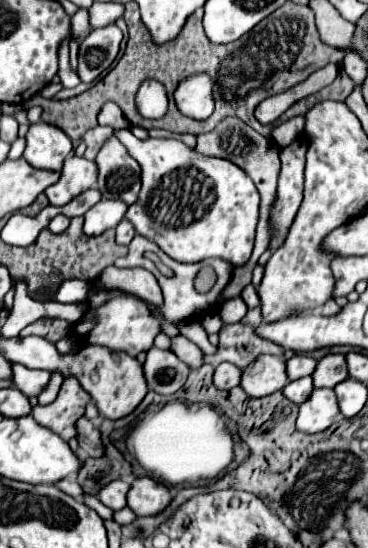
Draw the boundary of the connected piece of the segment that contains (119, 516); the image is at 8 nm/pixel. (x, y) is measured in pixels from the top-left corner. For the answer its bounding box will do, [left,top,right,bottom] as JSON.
[112,507,136,525]

